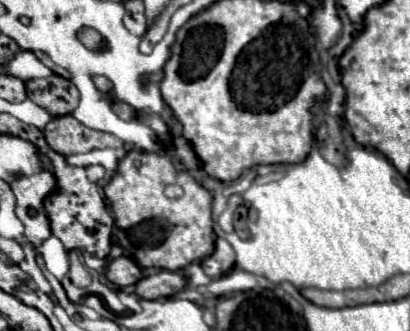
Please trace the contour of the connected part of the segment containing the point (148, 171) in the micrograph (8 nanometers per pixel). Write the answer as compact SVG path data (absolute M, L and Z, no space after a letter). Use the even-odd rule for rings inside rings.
M129 151L103 191L111 203L115 225L125 231L129 239L121 241L121 247L139 267L179 271L213 253L213 195L189 177L181 163L171 161L167 155ZM167 185L179 185L183 195L177 199L165 197L163 191Z

